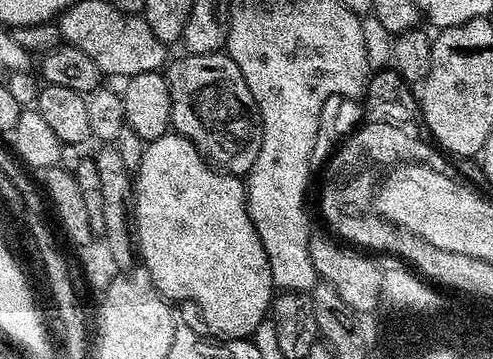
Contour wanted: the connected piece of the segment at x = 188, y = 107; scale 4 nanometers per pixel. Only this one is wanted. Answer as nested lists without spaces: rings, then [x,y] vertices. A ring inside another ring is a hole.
[[[224,51],[202,56],[185,54],[182,57],[182,60],[177,60],[174,64],[172,61],[167,68],[167,79],[171,90],[172,131],[190,140],[210,165],[232,175],[244,177],[251,170],[255,158],[259,158],[261,115],[255,106],[255,98],[251,98],[251,90],[247,90],[247,82],[239,66],[235,66],[235,62]]]

